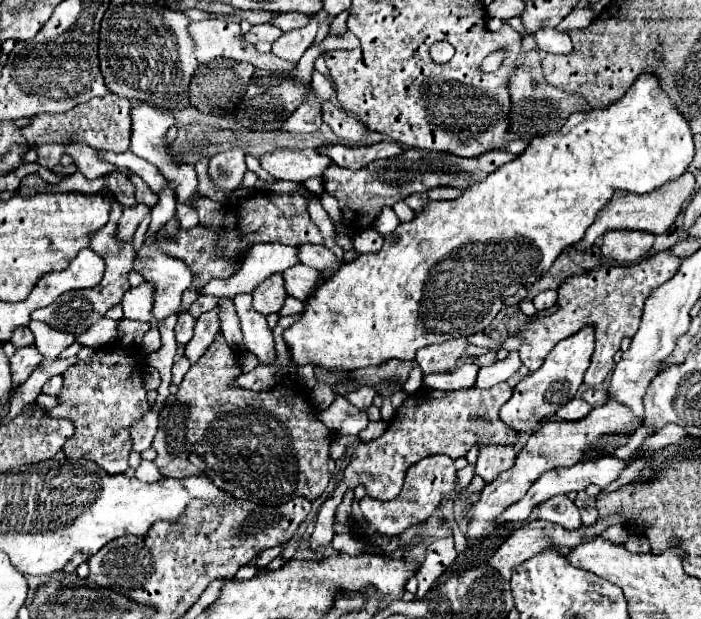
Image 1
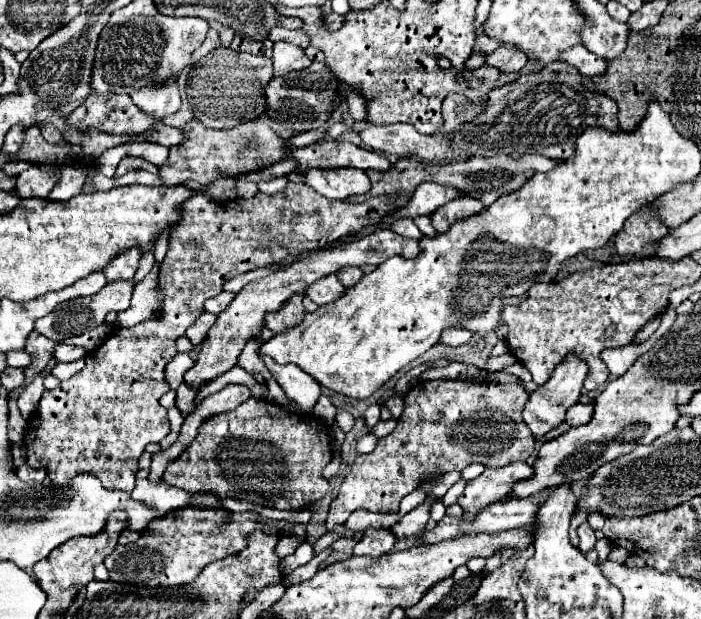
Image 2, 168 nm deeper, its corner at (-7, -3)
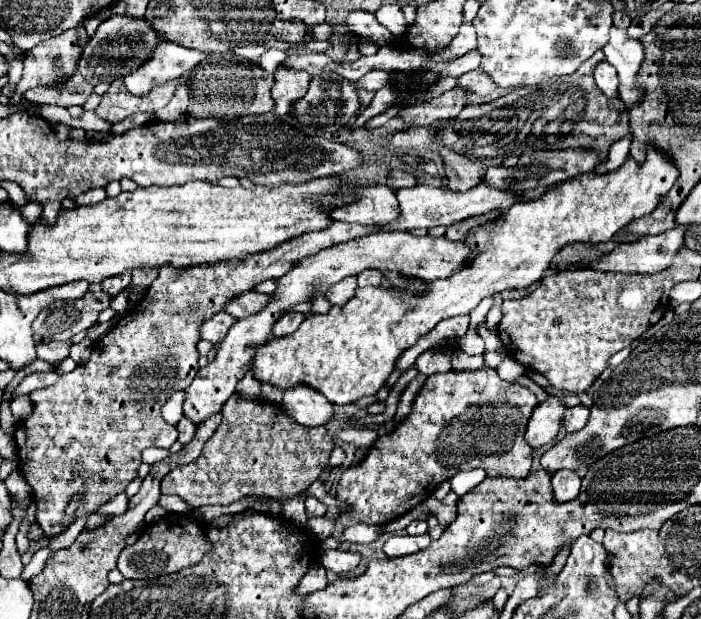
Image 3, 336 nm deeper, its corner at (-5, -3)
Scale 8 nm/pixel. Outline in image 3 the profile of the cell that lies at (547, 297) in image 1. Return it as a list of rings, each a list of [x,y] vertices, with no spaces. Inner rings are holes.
[[[648,149],[648,155],[646,155],[646,163],[644,163],[644,165],[638,165],[632,157],[628,157],[616,171],[612,171],[612,173],[608,173],[608,175],[594,175],[594,173],[576,175],[576,177],[572,177],[570,181],[558,185],[556,189],[544,193],[542,197],[538,197],[538,199],[534,199],[534,201],[516,203],[514,207],[508,209],[508,213],[502,215],[502,219],[500,219],[498,223],[486,223],[486,225],[476,227],[474,231],[470,231],[470,235],[466,237],[466,243],[470,243],[470,245],[478,251],[478,257],[474,259],[474,263],[468,265],[468,267],[464,267],[462,271],[456,271],[454,275],[450,275],[450,277],[446,277],[446,279],[438,279],[438,281],[426,283],[426,285],[428,285],[428,291],[426,291],[426,293],[422,293],[422,295],[408,295],[404,289],[392,289],[392,291],[388,291],[388,289],[382,289],[382,287],[364,287],[364,289],[358,289],[358,291],[356,291],[356,299],[350,299],[344,307],[332,307],[326,315],[308,315],[308,317],[302,321],[302,325],[300,325],[292,335],[274,337],[272,341],[264,343],[262,347],[256,347],[256,355],[254,355],[254,359],[252,359],[250,371],[254,373],[254,379],[258,379],[260,383],[272,383],[274,387],[280,387],[280,389],[290,389],[290,387],[296,387],[296,385],[308,385],[308,387],[316,389],[318,393],[322,393],[322,395],[324,395],[330,403],[334,403],[334,405],[346,405],[346,403],[354,403],[354,401],[360,399],[360,397],[376,395],[376,393],[380,391],[380,387],[386,383],[388,375],[394,371],[394,363],[396,363],[398,355],[400,355],[402,351],[406,351],[408,347],[412,347],[412,345],[418,341],[418,337],[430,333],[442,319],[454,317],[454,315],[466,315],[466,313],[470,313],[470,311],[472,311],[484,297],[488,297],[488,295],[500,293],[500,291],[504,291],[504,289],[524,289],[524,287],[530,287],[532,283],[540,281],[542,275],[546,273],[548,265],[550,265],[550,259],[552,259],[564,245],[568,245],[568,243],[574,243],[574,241],[586,241],[586,243],[610,241],[616,231],[620,231],[622,227],[626,227],[626,225],[632,223],[634,219],[652,213],[654,207],[660,203],[660,197],[674,185],[676,177],[678,177],[678,169],[676,169],[662,153],[658,153],[656,149]]]

